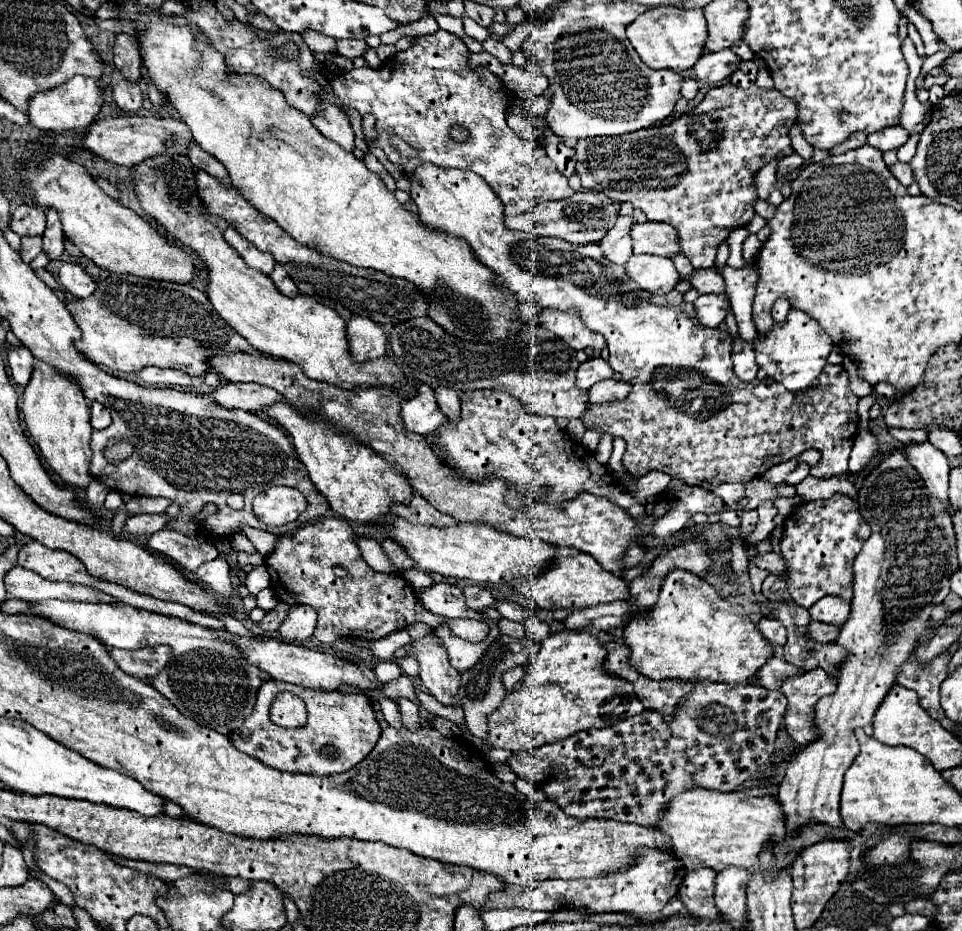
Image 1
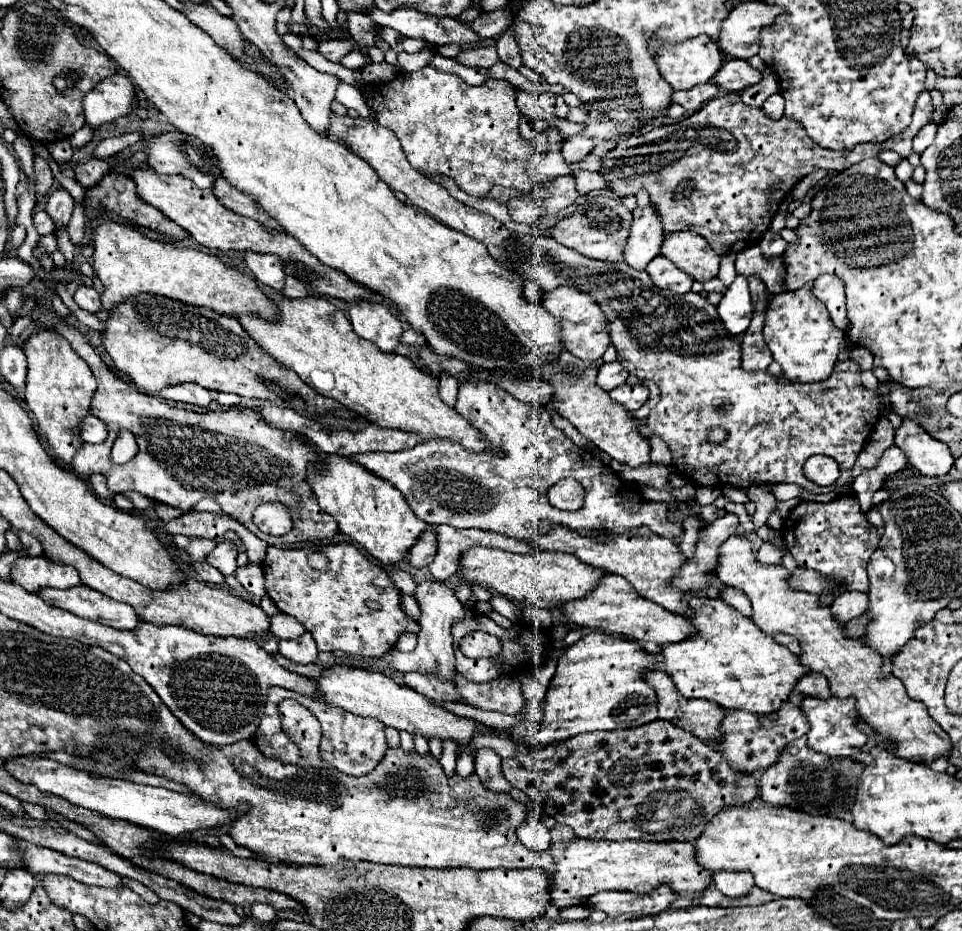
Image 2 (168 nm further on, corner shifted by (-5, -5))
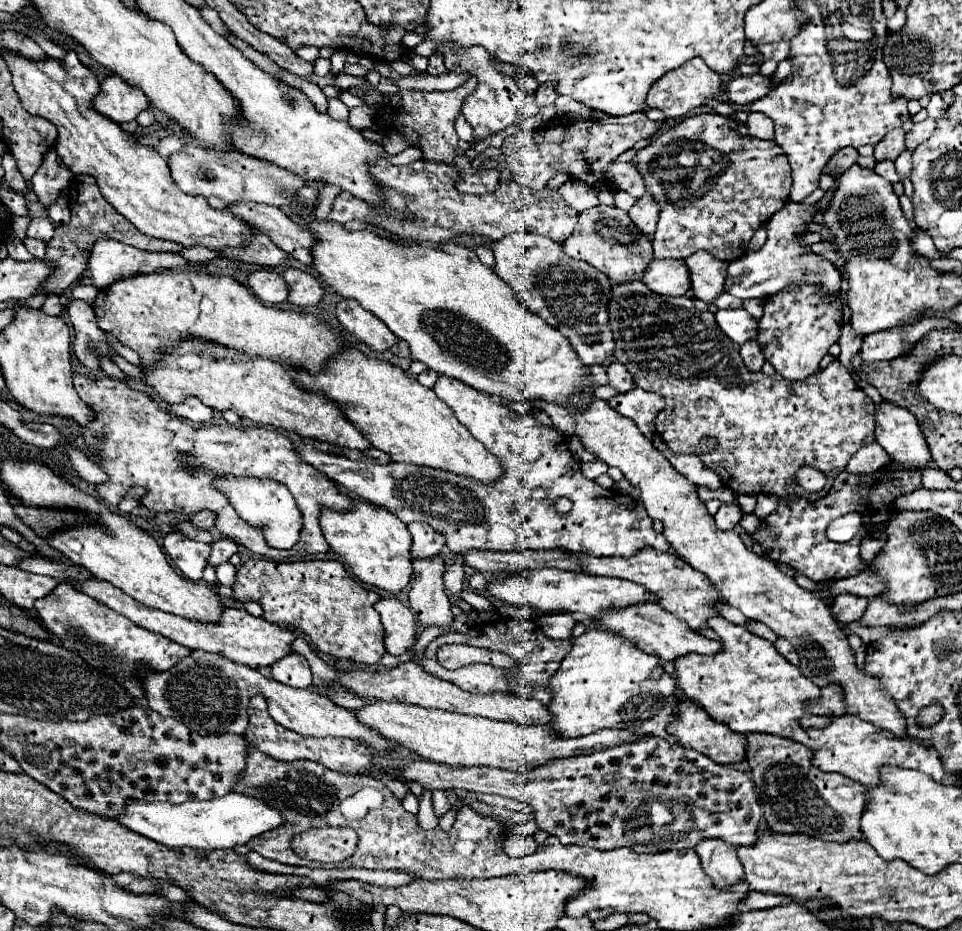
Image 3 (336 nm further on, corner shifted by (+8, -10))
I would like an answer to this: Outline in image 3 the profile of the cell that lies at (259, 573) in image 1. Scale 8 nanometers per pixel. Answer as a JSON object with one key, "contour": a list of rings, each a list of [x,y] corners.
{"contour":[[[223,562],[217,568],[217,582],[225,584],[225,586],[233,586],[235,584],[235,576],[237,576],[237,568],[231,562]]]}

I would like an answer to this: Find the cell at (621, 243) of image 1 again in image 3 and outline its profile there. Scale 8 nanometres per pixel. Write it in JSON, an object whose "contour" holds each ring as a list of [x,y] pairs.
{"contour":[[[645,192],[629,210],[629,216],[633,220],[633,224],[641,230],[643,236],[651,238],[655,234],[655,226],[657,226],[657,216],[659,216],[659,206],[657,202]]]}

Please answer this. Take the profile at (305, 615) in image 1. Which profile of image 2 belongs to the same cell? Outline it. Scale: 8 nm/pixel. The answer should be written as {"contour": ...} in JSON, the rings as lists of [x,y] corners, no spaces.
{"contour":[[[304,633],[294,641],[280,641],[278,647],[280,647],[280,655],[290,659],[296,665],[310,665],[318,661],[316,641],[312,639],[310,633]]]}

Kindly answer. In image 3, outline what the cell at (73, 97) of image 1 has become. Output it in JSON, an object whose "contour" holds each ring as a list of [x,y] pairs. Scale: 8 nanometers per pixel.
{"contour":[[[107,76],[101,82],[101,90],[95,96],[93,102],[95,110],[109,120],[123,124],[133,118],[147,106],[147,98],[141,94],[141,90],[131,88],[127,82],[123,82],[119,76]]]}

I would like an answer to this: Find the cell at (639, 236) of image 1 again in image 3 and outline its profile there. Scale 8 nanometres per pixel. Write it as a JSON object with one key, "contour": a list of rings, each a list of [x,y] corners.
{"contour":[[[703,250],[687,256],[683,262],[689,270],[691,290],[695,292],[695,298],[711,304],[713,298],[723,292],[727,262],[713,258]]]}

